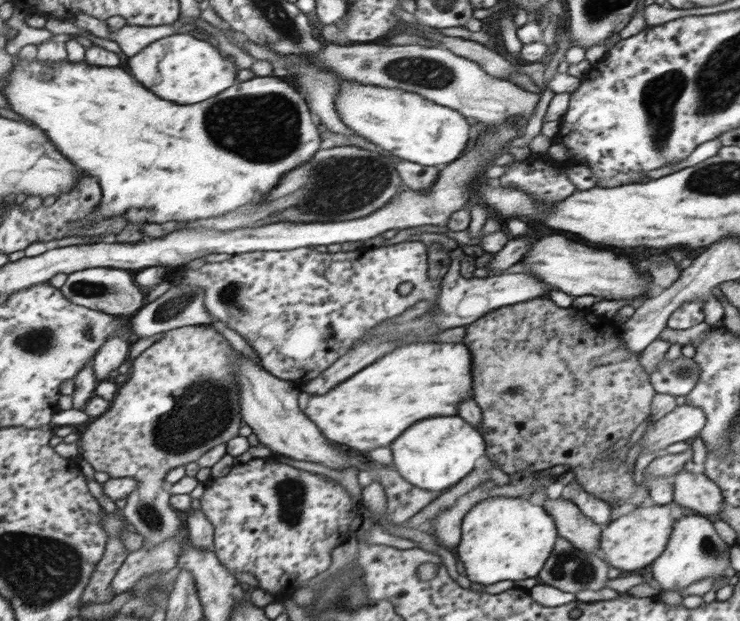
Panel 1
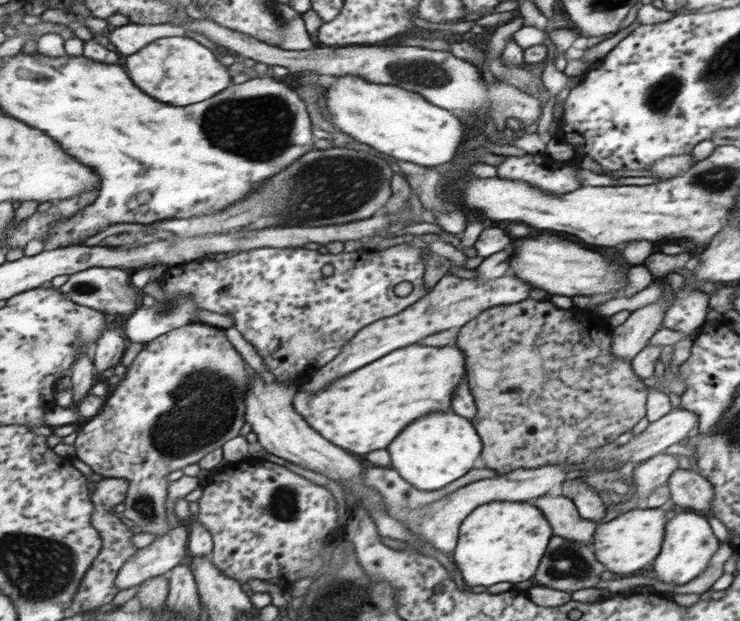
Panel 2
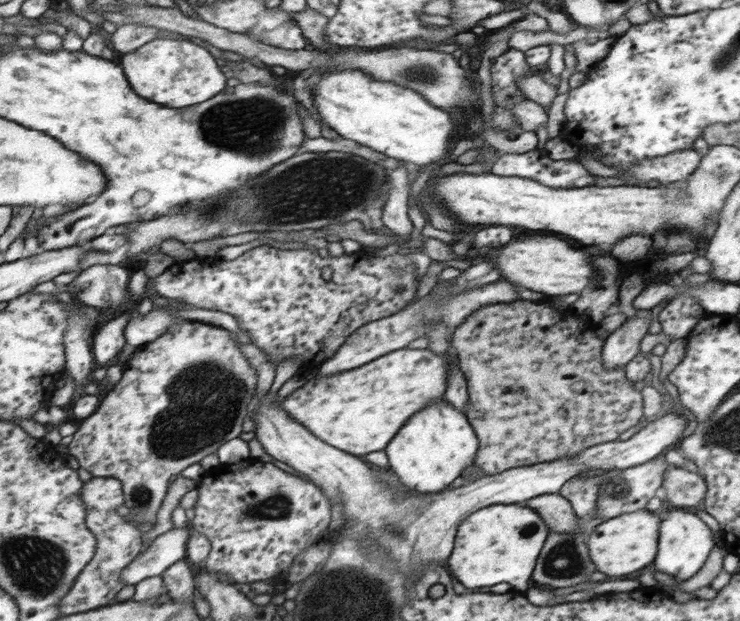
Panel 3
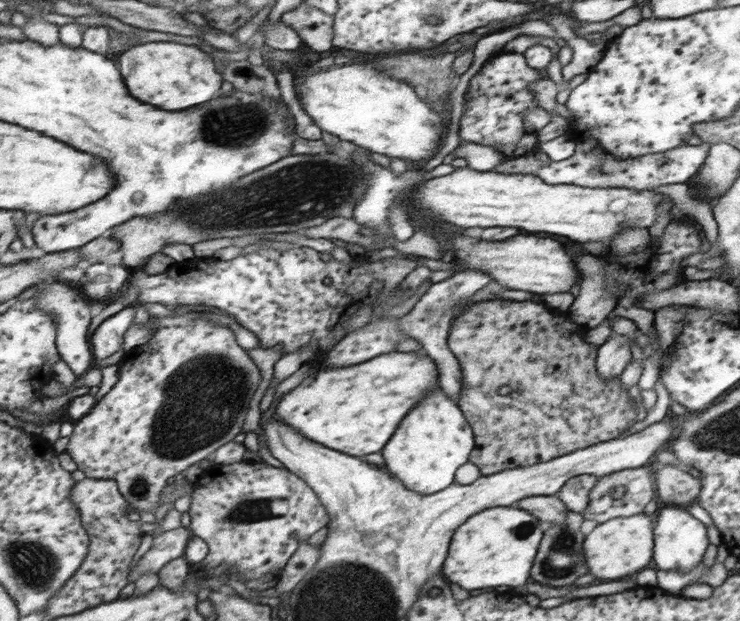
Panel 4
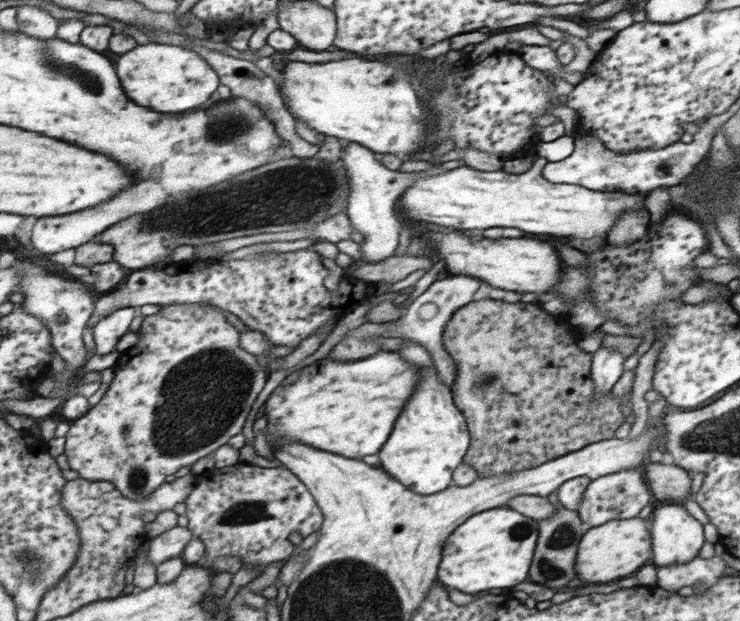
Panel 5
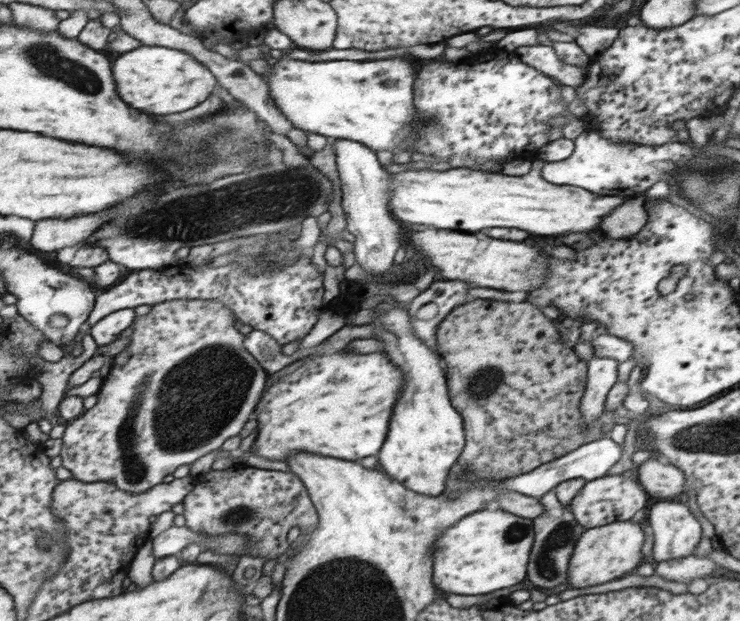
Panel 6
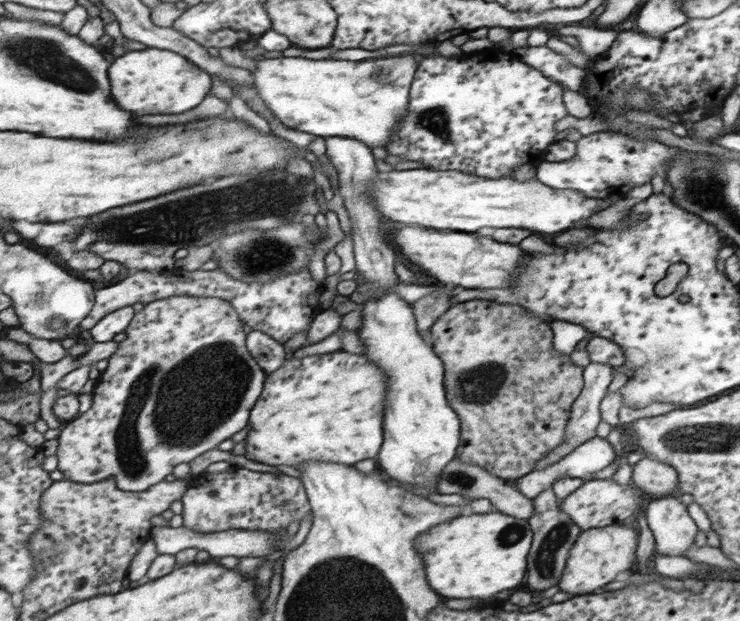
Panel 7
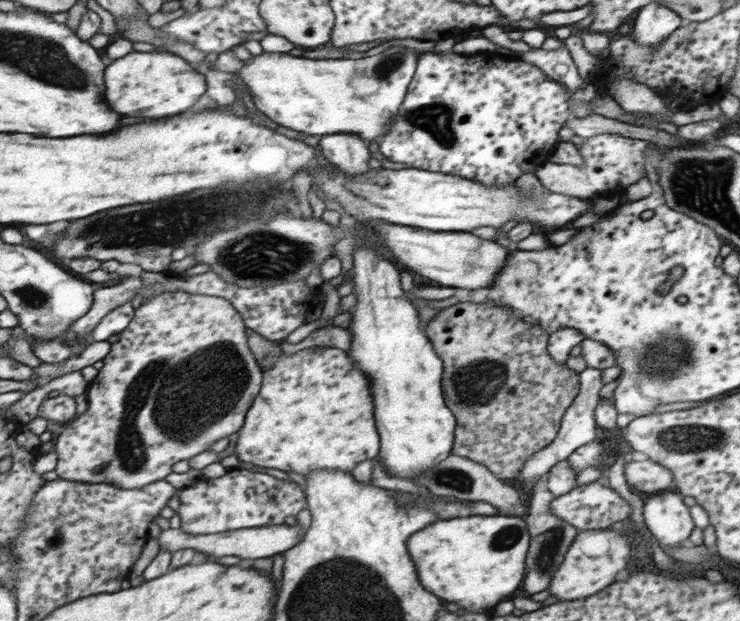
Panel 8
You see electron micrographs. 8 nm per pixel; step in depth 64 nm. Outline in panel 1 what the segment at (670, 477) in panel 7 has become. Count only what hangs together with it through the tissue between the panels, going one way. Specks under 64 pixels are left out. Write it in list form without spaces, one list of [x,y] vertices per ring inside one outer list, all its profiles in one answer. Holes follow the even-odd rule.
[[[681,471],[673,476],[673,504],[696,510],[704,516],[718,517],[724,504],[720,487],[701,471]]]

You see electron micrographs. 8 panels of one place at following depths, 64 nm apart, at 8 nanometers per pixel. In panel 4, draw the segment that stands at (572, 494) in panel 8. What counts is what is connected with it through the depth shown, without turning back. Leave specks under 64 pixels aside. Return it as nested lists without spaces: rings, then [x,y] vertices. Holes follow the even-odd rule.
[[[653,460],[641,468],[627,469],[600,477],[589,492],[583,518],[594,520],[599,525],[612,518],[642,513],[646,504],[656,494],[656,470],[658,470],[658,463]]]

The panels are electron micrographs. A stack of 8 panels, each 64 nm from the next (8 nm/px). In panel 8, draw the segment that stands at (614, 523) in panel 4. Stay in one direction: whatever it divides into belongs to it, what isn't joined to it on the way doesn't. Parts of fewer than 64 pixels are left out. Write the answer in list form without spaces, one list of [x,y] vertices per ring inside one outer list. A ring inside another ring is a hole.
[[[612,529],[586,530],[574,539],[570,544],[568,552],[564,554],[564,560],[554,572],[554,576],[547,586],[551,596],[555,596],[560,601],[573,601],[592,596],[600,592],[602,588],[610,586],[616,578],[618,570],[624,570],[628,564],[630,556],[630,538]]]

